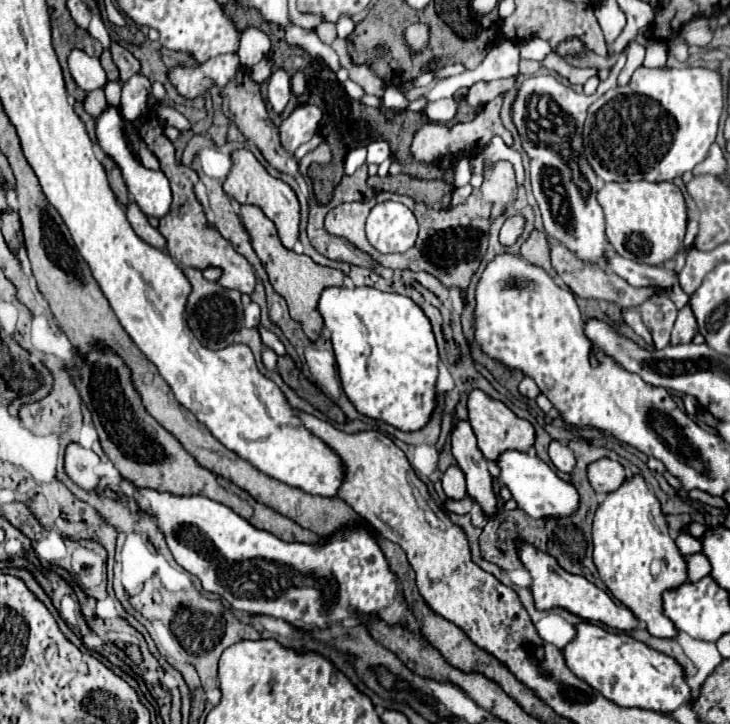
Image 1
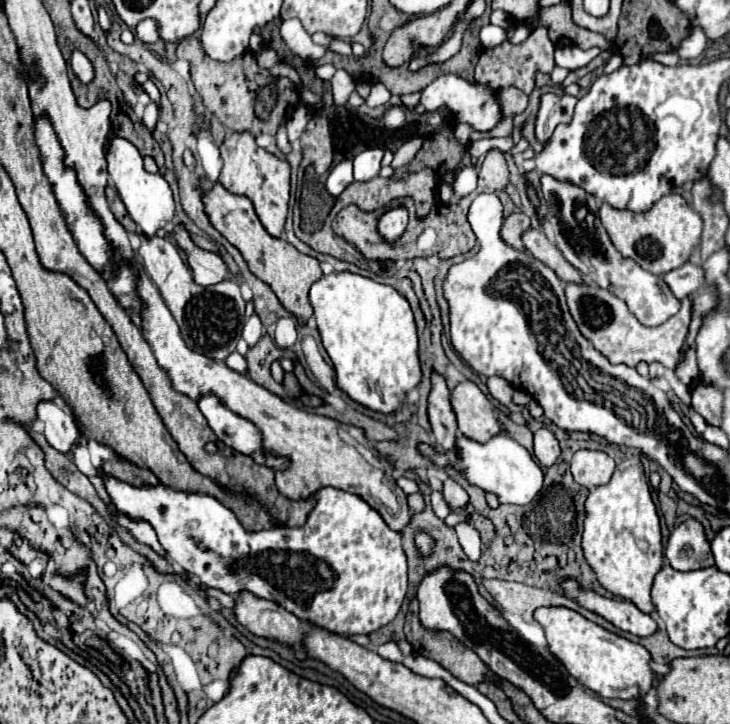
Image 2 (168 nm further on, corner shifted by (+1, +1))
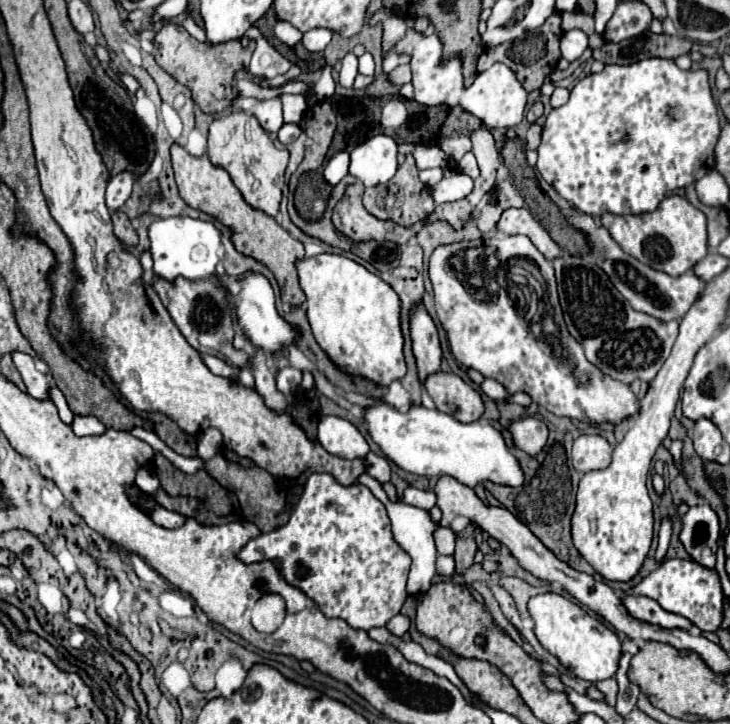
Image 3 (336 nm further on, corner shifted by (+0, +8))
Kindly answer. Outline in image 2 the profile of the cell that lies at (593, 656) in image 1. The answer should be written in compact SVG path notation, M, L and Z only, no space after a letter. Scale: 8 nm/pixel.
M538 608L534 616L544 626L550 652L580 684L588 686L594 694L602 698L634 700L640 698L642 692L656 686L658 676L650 668L652 656L644 646L608 632L568 608Z

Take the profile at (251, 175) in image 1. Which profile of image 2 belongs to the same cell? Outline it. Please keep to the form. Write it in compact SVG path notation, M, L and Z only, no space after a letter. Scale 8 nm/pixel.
M230 134L222 146L222 160L224 168L220 172L220 184L238 196L248 196L256 208L256 214L262 226L268 230L270 236L280 238L284 234L284 224L288 216L288 200L290 200L290 166L284 160L268 154L264 148L256 146L254 136L244 134Z

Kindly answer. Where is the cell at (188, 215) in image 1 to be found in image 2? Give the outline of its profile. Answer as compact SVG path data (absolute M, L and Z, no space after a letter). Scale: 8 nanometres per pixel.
M184 224L174 226L172 238L176 240L178 248L186 254L186 260L188 260L188 266L190 266L190 272L192 272L192 278L196 284L210 286L210 284L218 284L218 282L228 280L230 268L222 260L222 256L196 246L192 242L188 230L184 228Z

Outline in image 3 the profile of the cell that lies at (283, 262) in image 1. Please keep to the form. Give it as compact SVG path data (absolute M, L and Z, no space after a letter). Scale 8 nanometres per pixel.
M173 143L171 145L171 165L173 165L173 171L175 171L175 181L177 181L181 199L189 207L205 211L211 217L215 217L217 221L221 221L223 225L231 227L235 249L241 251L243 255L249 255L249 257L261 261L275 275L279 289L281 289L283 303L301 305L305 301L305 293L299 289L299 279L297 279L297 273L295 273L295 261L299 257L305 257L303 245L297 239L293 239L281 225L277 225L273 217L269 217L267 213L247 205L243 201L243 195L239 193L239 189L235 189L229 173L225 169L213 165L207 155L201 155L201 157L189 155L181 145Z

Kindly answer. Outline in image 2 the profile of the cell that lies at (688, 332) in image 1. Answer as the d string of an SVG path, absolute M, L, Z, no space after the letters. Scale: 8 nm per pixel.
M566 284L566 300L570 314L574 316L580 332L598 348L612 364L628 364L636 366L640 360L644 362L662 362L666 368L674 368L682 354L682 346L688 336L690 326L690 308L682 306L676 316L666 320L666 324L658 328L646 328L638 322L638 318L628 310L626 302L614 296L608 290L588 286L588 284Z

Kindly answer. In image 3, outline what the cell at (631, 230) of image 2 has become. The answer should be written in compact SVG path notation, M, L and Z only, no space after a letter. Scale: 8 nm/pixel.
M679 195L665 197L655 211L643 213L639 217L611 217L611 213L607 213L601 217L601 225L625 253L671 277L691 271L709 253L705 215Z

